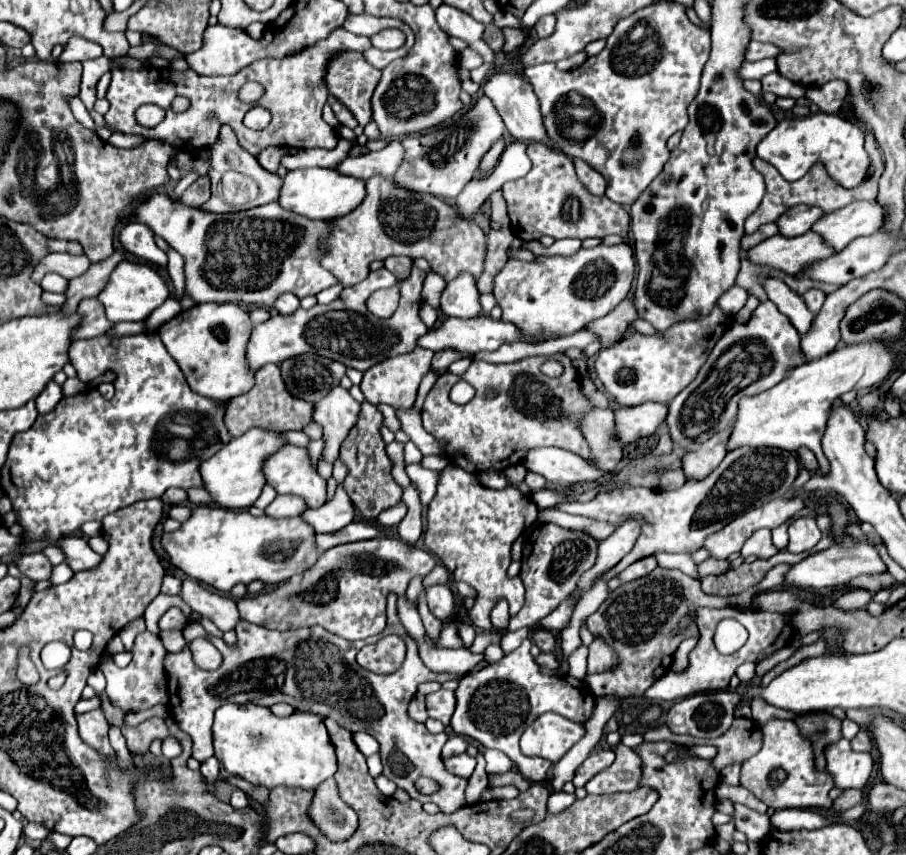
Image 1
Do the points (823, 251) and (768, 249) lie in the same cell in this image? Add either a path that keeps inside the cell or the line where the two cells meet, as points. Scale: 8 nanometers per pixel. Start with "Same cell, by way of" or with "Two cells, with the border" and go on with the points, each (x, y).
Same cell, by way of (771, 252)

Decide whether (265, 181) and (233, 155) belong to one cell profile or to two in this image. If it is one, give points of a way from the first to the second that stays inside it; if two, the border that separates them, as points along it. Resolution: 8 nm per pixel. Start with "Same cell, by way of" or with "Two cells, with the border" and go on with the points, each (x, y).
Same cell, by way of (262, 178), (239, 168)

